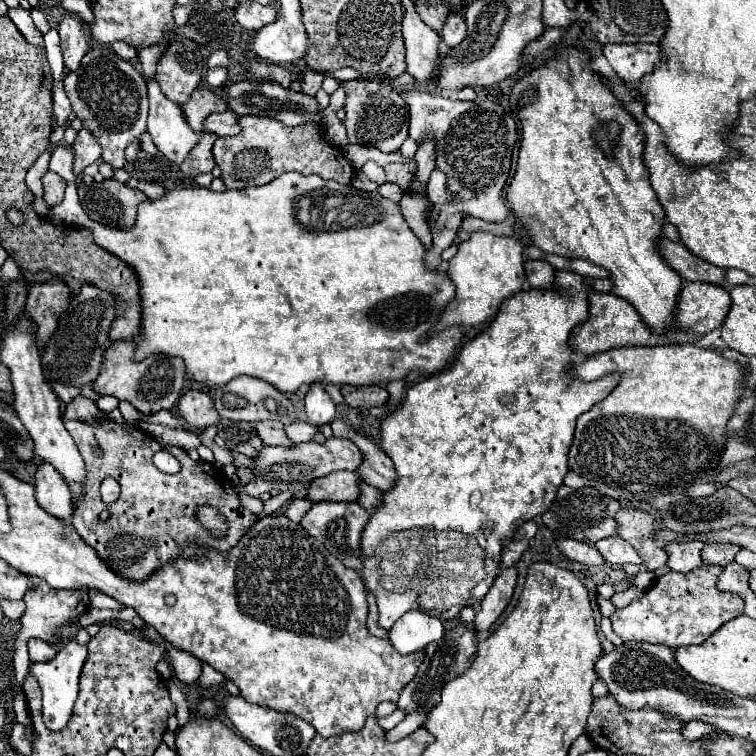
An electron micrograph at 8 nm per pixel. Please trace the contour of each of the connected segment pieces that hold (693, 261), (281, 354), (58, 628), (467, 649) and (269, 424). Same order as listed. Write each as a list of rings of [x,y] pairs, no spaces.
[[[663,238],[661,252],[663,252],[663,258],[667,258],[669,266],[675,268],[685,280],[711,282],[717,286],[721,286],[725,282],[725,270],[693,256],[681,242],[671,242],[671,240]]]
[[[61,142],[51,154],[49,170],[57,172],[61,178],[67,180],[67,190],[65,190],[63,202],[49,210],[49,220],[55,224],[73,222],[73,224],[91,228],[95,236],[95,244],[109,250],[111,254],[115,254],[117,258],[121,258],[135,270],[141,282],[141,298],[143,298],[143,324],[141,324],[143,332],[141,332],[141,338],[137,340],[139,348],[135,352],[135,360],[143,360],[145,356],[155,352],[165,352],[171,356],[181,356],[185,360],[187,374],[207,386],[225,386],[233,378],[247,374],[247,376],[273,384],[283,394],[293,394],[297,392],[301,384],[327,384],[327,382],[337,386],[385,384],[391,380],[403,380],[413,370],[417,370],[423,376],[431,376],[447,368],[461,346],[461,340],[465,336],[461,326],[451,326],[449,330],[433,332],[439,320],[439,312],[443,312],[443,308],[455,298],[455,284],[451,282],[447,272],[441,272],[439,268],[431,270],[425,266],[423,258],[427,254],[427,248],[409,230],[401,214],[399,202],[389,200],[381,196],[379,192],[363,192],[351,184],[343,186],[335,180],[323,180],[321,176],[315,176],[315,174],[303,176],[299,172],[287,172],[269,184],[263,184],[257,188],[245,188],[245,190],[213,192],[209,188],[175,188],[159,200],[149,200],[139,204],[137,224],[131,230],[123,232],[123,230],[107,228],[99,222],[89,220],[89,216],[83,212],[77,198],[77,174],[71,170],[71,164],[73,164],[73,148],[67,142]]]
[[[43,584],[43,586],[33,586],[33,590],[27,592],[25,604],[27,604],[27,610],[21,618],[22,628],[15,640],[15,656],[13,656],[13,668],[17,674],[19,688],[27,676],[27,666],[29,666],[27,641],[30,638],[41,638],[49,644],[55,644],[57,642],[55,632],[61,632],[61,636],[65,636],[69,632],[69,628],[75,626],[69,622],[75,622],[81,614],[85,614],[89,610],[89,596],[87,596],[87,590],[55,590],[55,588]]]
[[[457,618],[453,620],[447,620],[443,622],[445,626],[445,638],[437,644],[429,644],[425,648],[425,658],[415,674],[415,678],[411,680],[411,684],[407,684],[399,696],[399,702],[397,702],[397,708],[403,710],[405,714],[411,714],[411,712],[423,712],[423,714],[431,714],[431,710],[435,708],[435,704],[439,704],[441,700],[441,690],[443,690],[443,684],[453,680],[455,676],[463,674],[469,664],[473,662],[475,658],[475,652],[477,652],[477,636],[475,636],[475,630],[473,630],[473,624],[463,624]]]
[[[265,420],[265,422],[255,422],[253,424],[257,434],[261,436],[261,440],[265,442],[265,446],[293,446],[293,442],[287,438],[283,424],[275,422],[275,420]]]

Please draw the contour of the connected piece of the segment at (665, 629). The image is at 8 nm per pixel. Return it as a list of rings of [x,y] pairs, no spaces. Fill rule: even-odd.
[[[701,564],[687,574],[667,572],[665,576],[657,578],[655,584],[639,600],[633,600],[627,608],[621,608],[611,616],[615,634],[619,634],[625,642],[651,642],[665,644],[669,648],[703,644],[717,628],[721,628],[731,618],[743,614],[741,596],[719,592],[715,588],[719,574],[721,566],[711,564]]]

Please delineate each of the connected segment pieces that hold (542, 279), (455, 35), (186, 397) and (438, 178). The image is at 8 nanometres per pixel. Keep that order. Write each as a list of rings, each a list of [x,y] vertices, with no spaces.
[[[527,260],[525,262],[525,274],[529,278],[529,284],[543,290],[553,290],[555,280],[555,268],[545,260]]]
[[[451,14],[441,30],[441,40],[447,44],[447,48],[455,48],[465,38],[465,32],[465,20],[459,14]]]
[[[187,390],[177,402],[177,408],[191,428],[205,430],[219,422],[219,414],[213,406],[213,400],[201,390]]]
[[[439,172],[431,174],[427,192],[429,192],[429,200],[431,200],[433,204],[444,203],[447,200],[446,181],[447,177],[439,174]]]

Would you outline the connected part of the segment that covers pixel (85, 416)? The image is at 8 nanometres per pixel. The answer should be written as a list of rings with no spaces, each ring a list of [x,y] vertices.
[[[77,396],[73,398],[67,408],[65,408],[65,414],[63,414],[63,422],[67,420],[87,420],[87,422],[97,422],[105,418],[105,414],[85,396]]]

